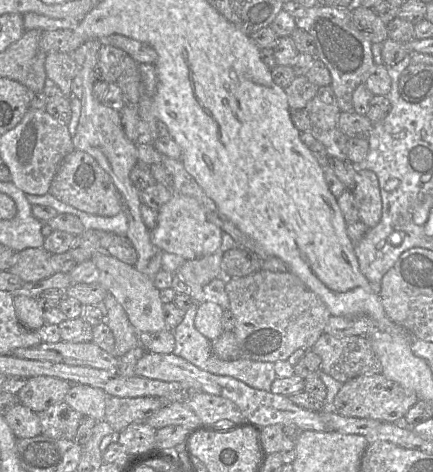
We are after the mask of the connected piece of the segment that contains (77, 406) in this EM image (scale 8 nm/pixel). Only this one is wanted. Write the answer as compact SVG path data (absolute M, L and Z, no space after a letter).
M72 384L64 401L83 416L104 420L107 394L99 388Z

